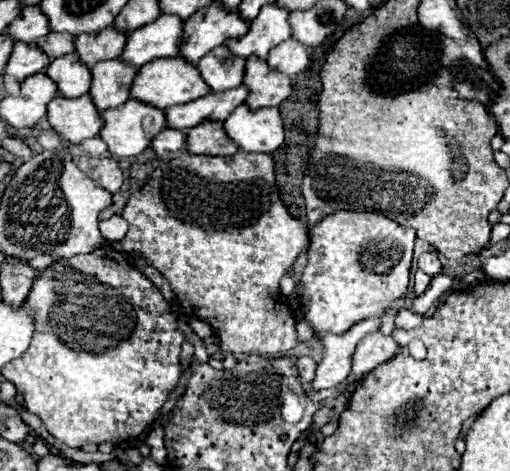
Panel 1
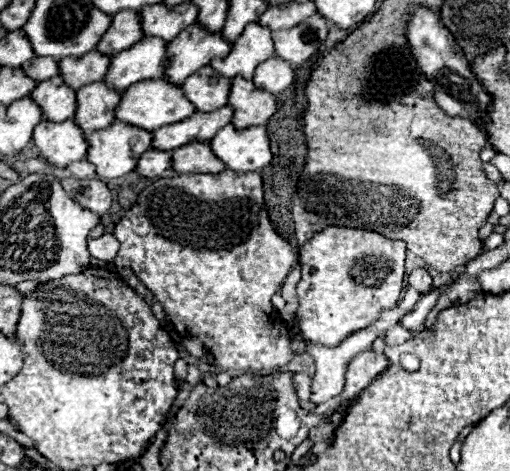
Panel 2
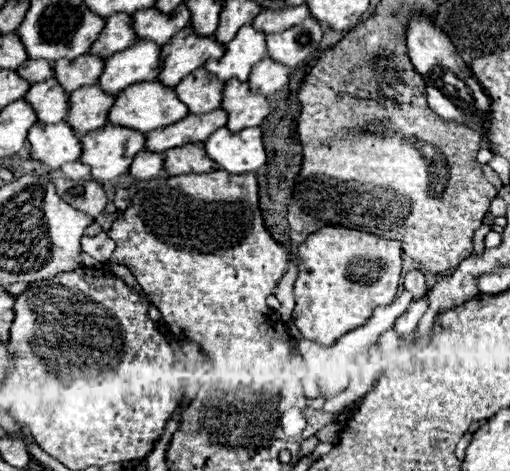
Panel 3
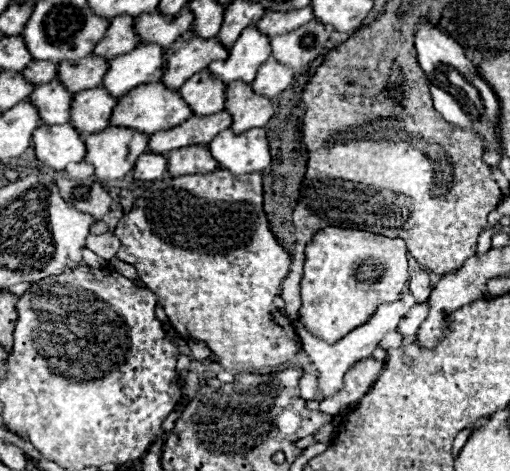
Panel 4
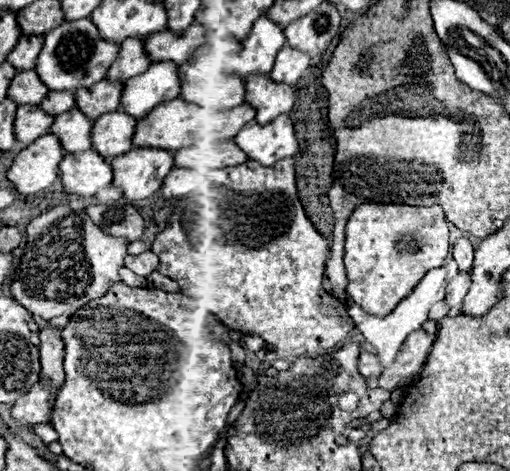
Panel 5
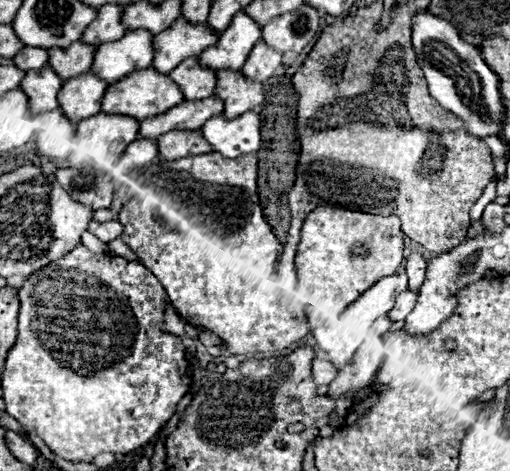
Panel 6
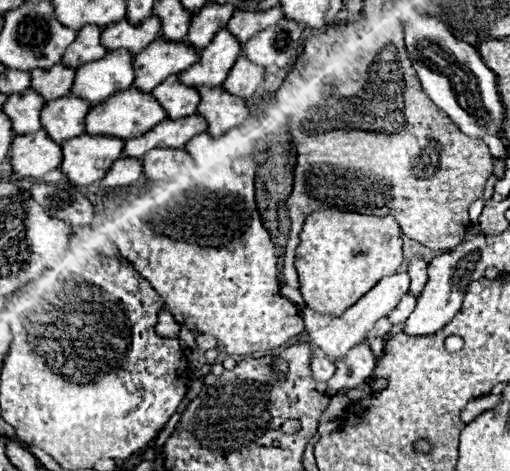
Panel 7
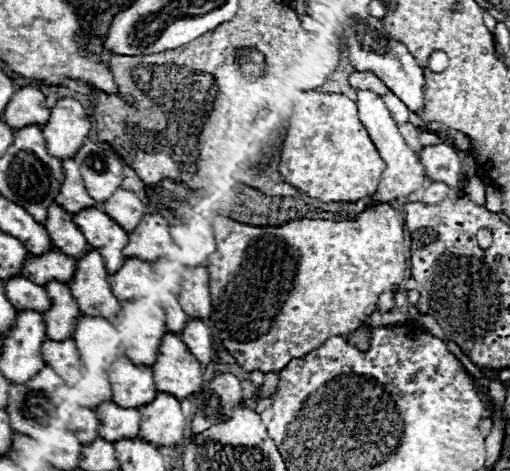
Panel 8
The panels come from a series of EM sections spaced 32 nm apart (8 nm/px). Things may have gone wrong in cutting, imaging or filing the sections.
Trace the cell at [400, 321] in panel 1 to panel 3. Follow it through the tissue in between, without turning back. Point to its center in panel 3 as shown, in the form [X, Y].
[391, 340]

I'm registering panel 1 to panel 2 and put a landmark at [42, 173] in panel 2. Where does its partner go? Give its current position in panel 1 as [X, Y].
[54, 151]

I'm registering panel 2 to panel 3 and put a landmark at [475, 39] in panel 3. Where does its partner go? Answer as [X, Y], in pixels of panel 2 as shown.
[480, 39]

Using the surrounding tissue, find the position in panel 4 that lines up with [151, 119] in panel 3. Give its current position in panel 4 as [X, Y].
[156, 119]

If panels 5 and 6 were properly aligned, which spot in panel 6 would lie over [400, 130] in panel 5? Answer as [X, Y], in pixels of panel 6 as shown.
[367, 137]

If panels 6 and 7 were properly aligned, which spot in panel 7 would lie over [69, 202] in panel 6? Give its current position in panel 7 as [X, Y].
[48, 217]

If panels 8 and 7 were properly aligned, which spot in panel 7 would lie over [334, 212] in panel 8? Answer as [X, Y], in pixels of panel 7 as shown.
[284, 273]

